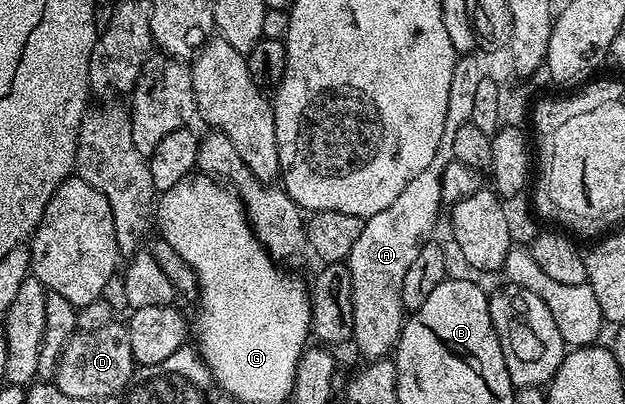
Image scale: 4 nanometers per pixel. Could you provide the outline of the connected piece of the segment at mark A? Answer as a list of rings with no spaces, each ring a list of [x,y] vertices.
[[[460,55],[451,76],[447,116],[444,118],[443,135],[435,159],[415,179],[408,182],[399,196],[381,212],[366,219],[360,242],[349,253],[347,265],[352,272],[353,284],[353,337],[358,355],[366,361],[380,361],[396,347],[404,326],[405,309],[402,304],[403,281],[407,271],[428,238],[439,214],[442,203],[442,176],[455,160],[455,132],[472,119],[476,89],[483,78],[476,55]]]

